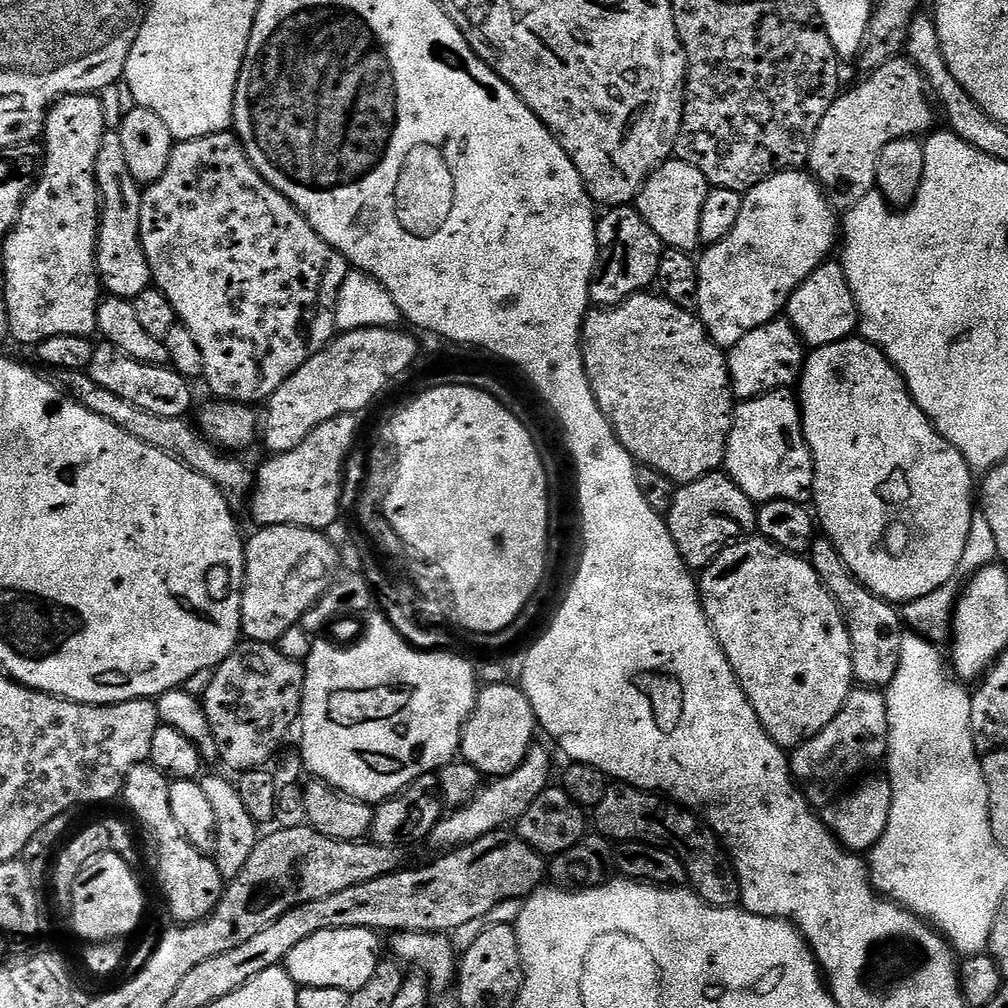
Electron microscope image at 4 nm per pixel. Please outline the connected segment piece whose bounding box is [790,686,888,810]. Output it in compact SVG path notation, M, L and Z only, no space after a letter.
M857 687L846 698L838 718L826 726L814 738L810 738L805 744L800 745L791 753L790 763L792 765L792 775L809 804L817 809L823 810L829 804L836 803L838 797L849 787L855 776L863 777L871 764L876 764L885 759L888 755L888 697L883 691L875 688Z

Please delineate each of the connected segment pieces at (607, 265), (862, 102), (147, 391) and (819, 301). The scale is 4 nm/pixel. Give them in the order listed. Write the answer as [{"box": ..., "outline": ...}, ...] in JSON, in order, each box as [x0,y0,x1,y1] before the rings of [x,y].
[{"box":[588,206,666,308],"outline":[[[621,206],[605,211],[596,226],[598,254],[596,268],[588,287],[588,298],[593,305],[614,308],[629,300],[631,296],[641,295],[657,283],[656,275],[660,269],[660,259],[666,251],[664,243],[650,230],[650,226],[632,206]]]},{"box":[807,58,938,210],"outline":[[[908,58],[886,62],[869,73],[857,88],[850,92],[841,91],[830,110],[826,110],[826,118],[818,122],[807,163],[816,183],[824,189],[829,205],[836,210],[847,210],[862,202],[862,198],[866,198],[866,194],[870,194],[876,188],[876,163],[884,147],[895,140],[920,138],[923,137],[923,132],[931,133],[936,116],[938,120],[930,89],[924,77],[920,75],[920,69]]]},{"box":[86,343,193,418],"outline":[[[101,343],[96,348],[86,371],[90,378],[94,378],[94,382],[98,382],[98,386],[110,390],[110,394],[118,394],[118,398],[126,398],[126,402],[150,414],[158,414],[162,418],[184,418],[192,408],[193,385],[182,374],[178,374],[171,366],[138,362],[122,354],[112,344]]]},{"box":[786,258,860,349],"outline":[[[829,258],[794,290],[794,294],[788,299],[786,318],[794,326],[794,330],[800,335],[800,341],[809,349],[830,346],[834,342],[842,342],[849,339],[857,331],[860,323],[858,306],[854,302],[854,294],[846,282],[843,263]]]}]

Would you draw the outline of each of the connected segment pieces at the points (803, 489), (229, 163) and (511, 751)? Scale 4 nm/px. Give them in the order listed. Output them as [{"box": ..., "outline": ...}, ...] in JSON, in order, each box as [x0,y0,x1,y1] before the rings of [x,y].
[{"box":[722,390,814,505],"outline":[[[781,390],[778,392],[765,392],[762,396],[755,396],[753,400],[745,400],[737,403],[734,408],[734,415],[732,417],[732,429],[728,435],[728,445],[724,451],[724,462],[722,465],[723,471],[727,476],[734,481],[737,486],[745,492],[757,505],[769,504],[775,500],[785,500],[786,502],[794,502],[795,504],[807,505],[813,499],[814,493],[812,487],[814,486],[814,466],[812,465],[812,451],[808,449],[808,443],[804,437],[804,425],[800,423],[800,406],[795,395],[789,394],[787,391]]]},{"box":[140,130,350,405],"outline":[[[229,130],[210,134],[206,138],[181,140],[170,154],[170,166],[166,166],[166,174],[158,178],[158,182],[147,185],[140,198],[140,241],[152,271],[152,283],[170,302],[176,312],[179,323],[184,325],[190,334],[194,334],[194,342],[198,342],[198,350],[202,350],[204,359],[203,379],[208,380],[208,388],[213,397],[229,404],[263,405],[314,354],[321,352],[337,335],[336,299],[340,293],[342,282],[347,278],[350,265],[338,250],[328,244],[310,226],[310,222],[298,209],[288,201],[250,162],[246,150],[240,145],[240,138],[235,131]]]},{"box":[460,682,538,778],"outline":[[[492,682],[487,686],[481,687],[476,697],[476,705],[472,711],[472,716],[464,724],[464,733],[460,736],[460,751],[463,763],[474,766],[481,777],[499,778],[509,776],[514,770],[518,770],[518,766],[522,766],[522,762],[526,758],[526,754],[534,747],[532,740],[538,736],[538,725],[536,723],[536,715],[530,706],[530,702],[526,698],[523,688],[515,683],[509,682]]]}]

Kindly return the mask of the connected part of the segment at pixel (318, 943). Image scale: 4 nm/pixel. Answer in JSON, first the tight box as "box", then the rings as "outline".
{"box":[284,928,382,993],"outline":[[[371,928],[354,930],[318,930],[311,938],[306,938],[284,960],[290,978],[300,988],[306,986],[338,986],[338,990],[354,993],[362,990],[378,970],[382,953],[381,937]]]}

